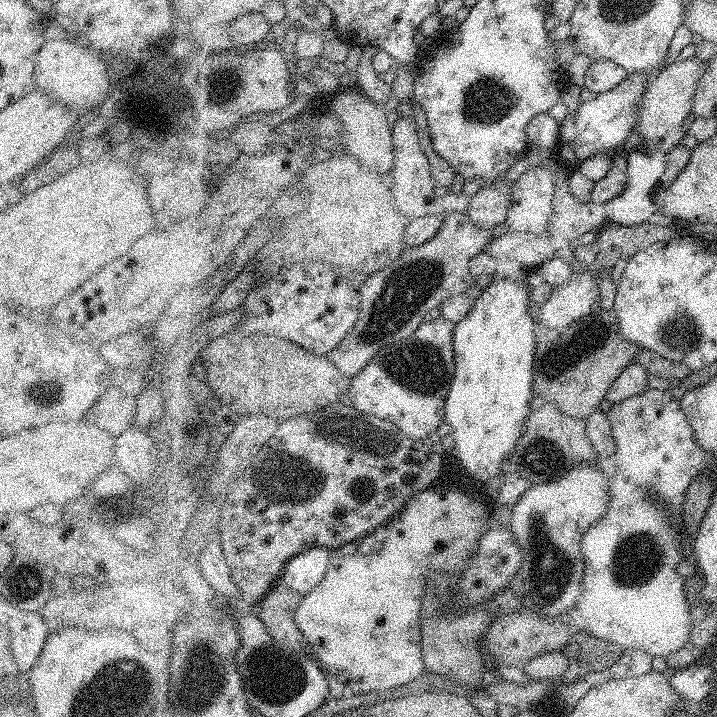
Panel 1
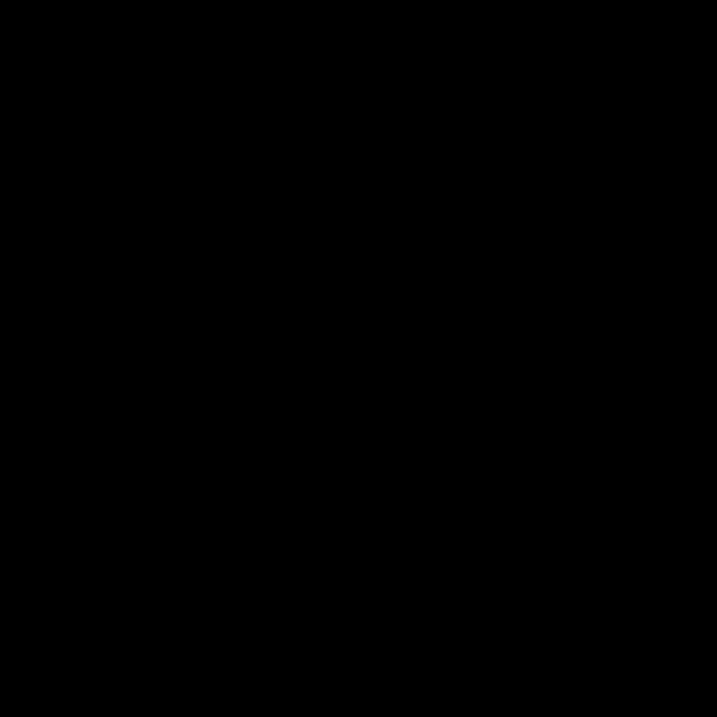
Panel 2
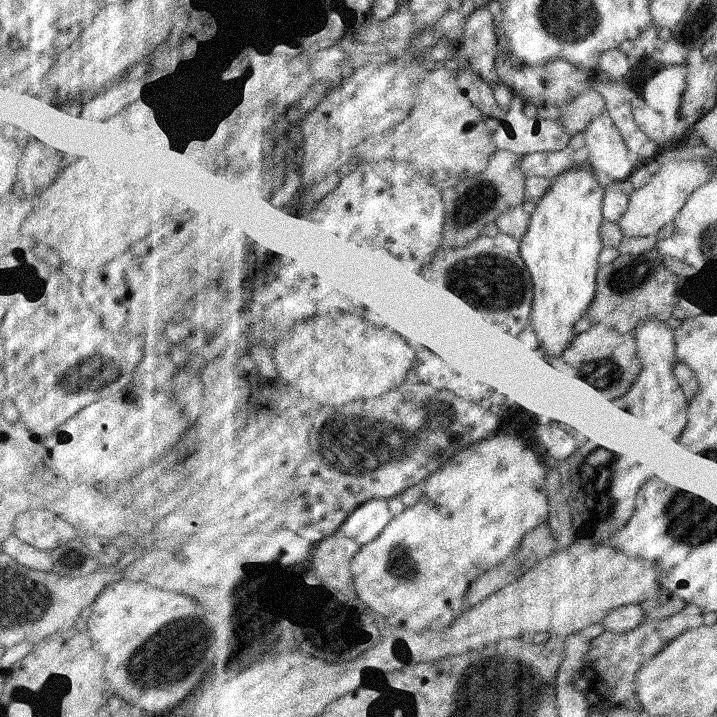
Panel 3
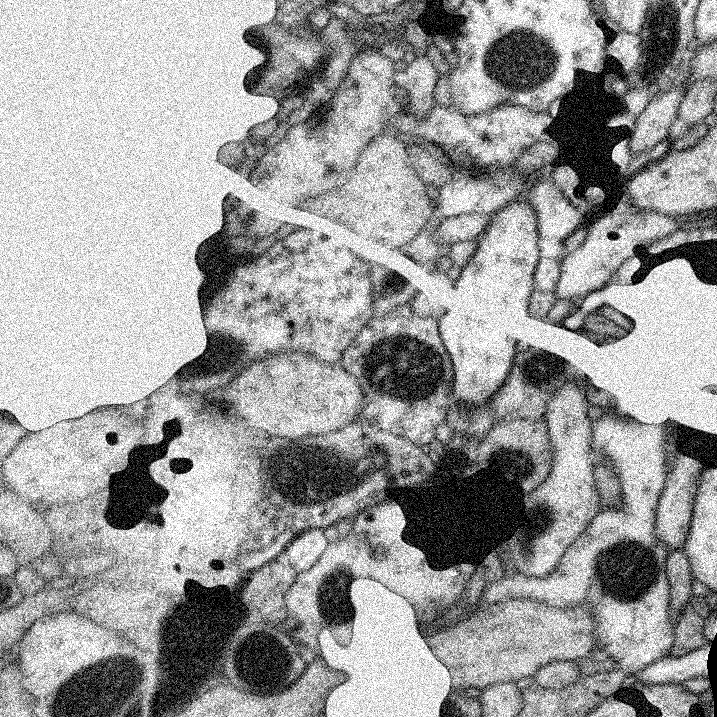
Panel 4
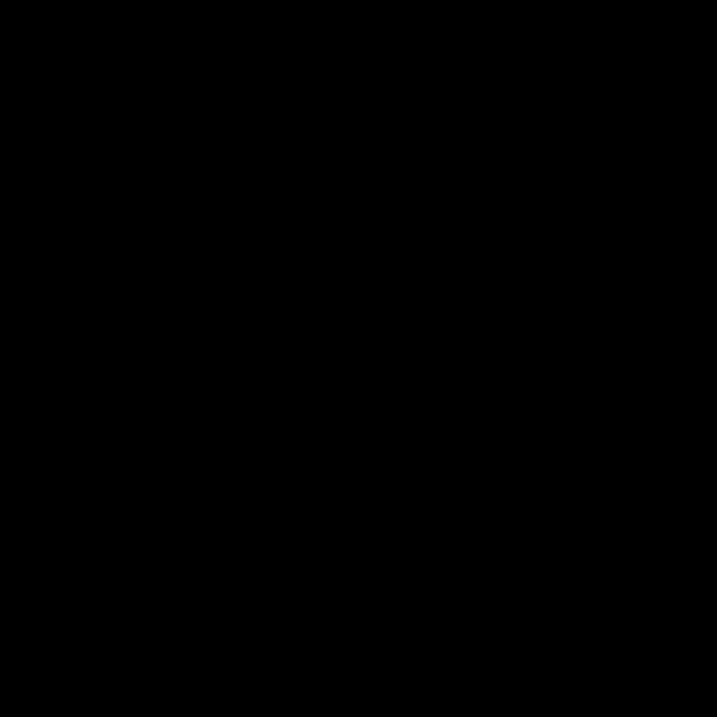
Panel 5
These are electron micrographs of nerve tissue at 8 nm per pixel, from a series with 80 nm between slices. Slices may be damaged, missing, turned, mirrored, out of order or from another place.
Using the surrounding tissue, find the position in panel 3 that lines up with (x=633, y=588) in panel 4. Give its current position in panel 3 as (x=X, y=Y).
(x=704, y=528)

